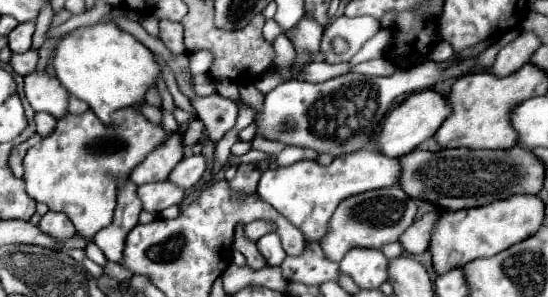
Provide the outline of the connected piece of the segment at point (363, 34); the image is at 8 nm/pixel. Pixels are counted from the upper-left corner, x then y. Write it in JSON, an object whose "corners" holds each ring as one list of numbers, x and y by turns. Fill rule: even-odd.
{"corners":[[338,17,334,19,323,32,320,43,320,52,324,54,325,61,328,63,346,63,350,61,352,55,356,55,360,51,360,47,378,33,380,25,376,19,372,17],[336,37,342,37,348,43,348,51,346,53,334,53,331,42]]}

